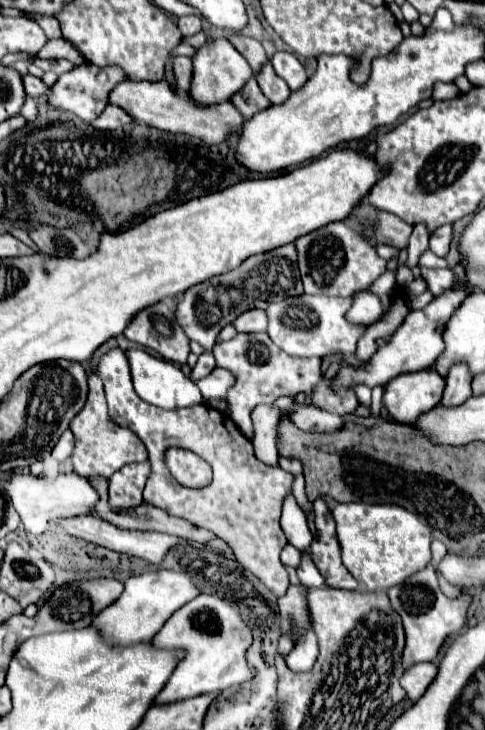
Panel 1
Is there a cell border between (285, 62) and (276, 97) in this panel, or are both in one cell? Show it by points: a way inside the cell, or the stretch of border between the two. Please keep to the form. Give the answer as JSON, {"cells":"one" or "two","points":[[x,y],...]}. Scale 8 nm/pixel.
{"cells":"two","points":[[270,61],[271,65],[273,66],[273,69],[275,70],[275,73],[281,79],[285,80],[285,83],[289,86],[289,89],[292,92]]}

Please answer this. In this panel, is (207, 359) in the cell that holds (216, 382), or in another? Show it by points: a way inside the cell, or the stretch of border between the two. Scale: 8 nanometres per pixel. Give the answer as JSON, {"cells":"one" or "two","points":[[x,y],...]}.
{"cells":"two","points":[[196,384],[197,381],[200,381],[200,378],[207,377],[208,374],[211,374],[211,371],[213,371],[213,369],[215,369],[216,366]]}

